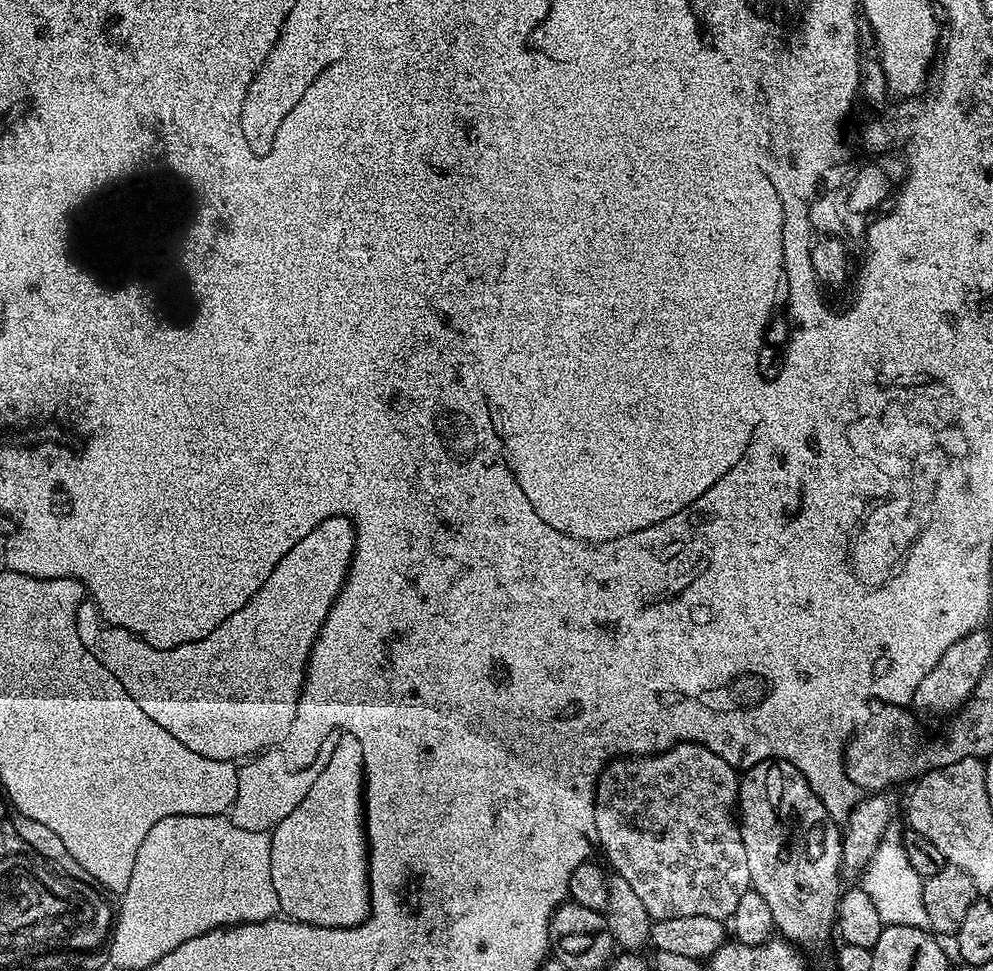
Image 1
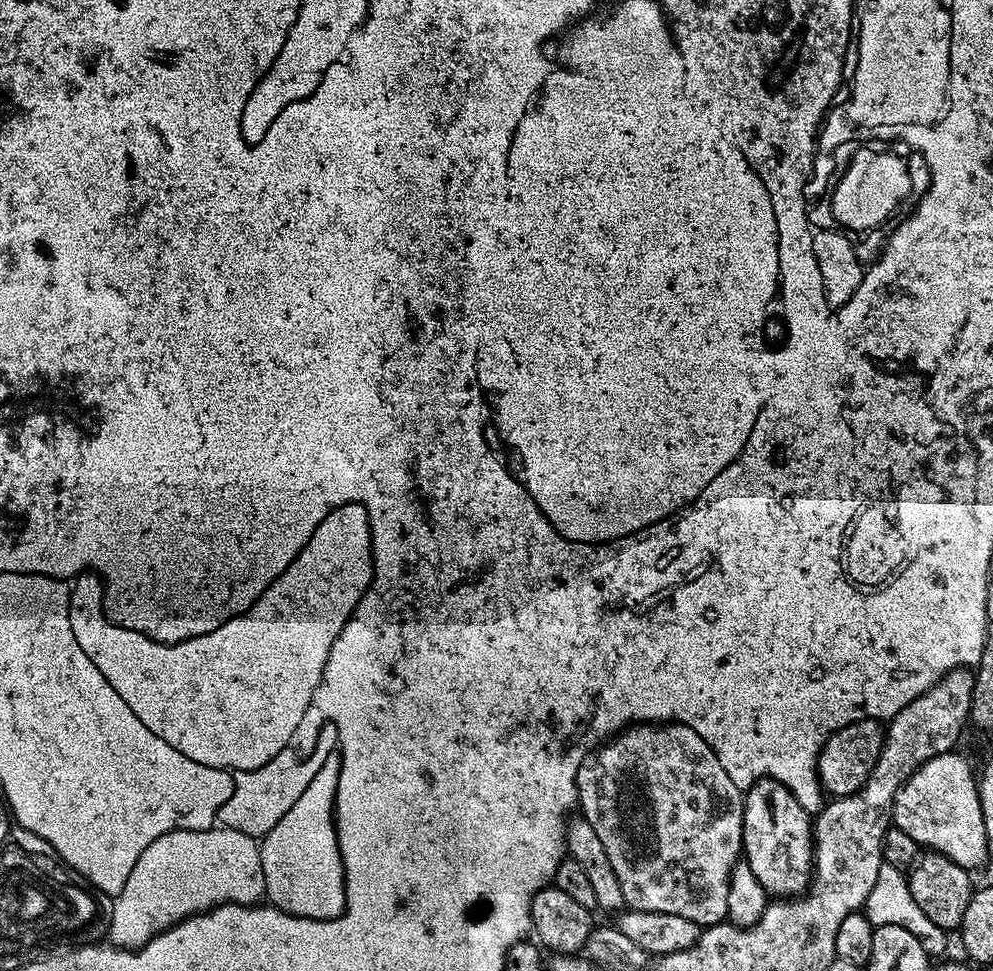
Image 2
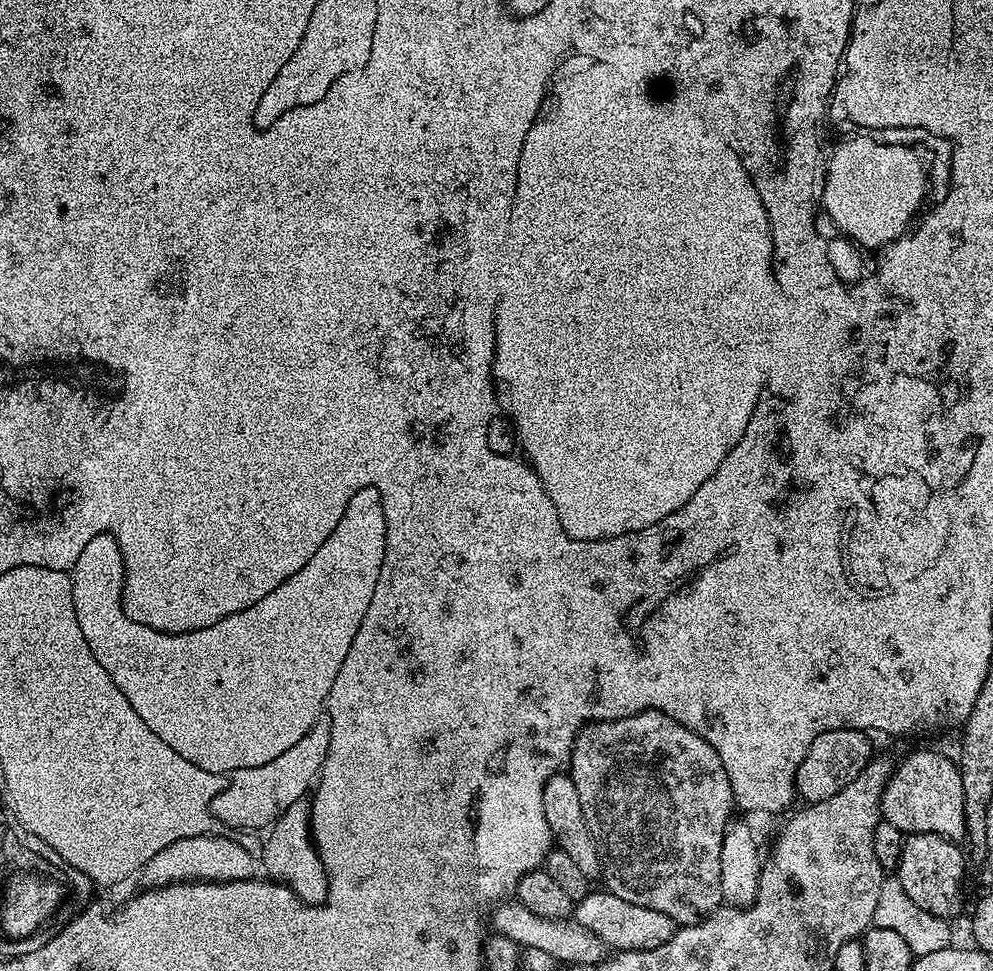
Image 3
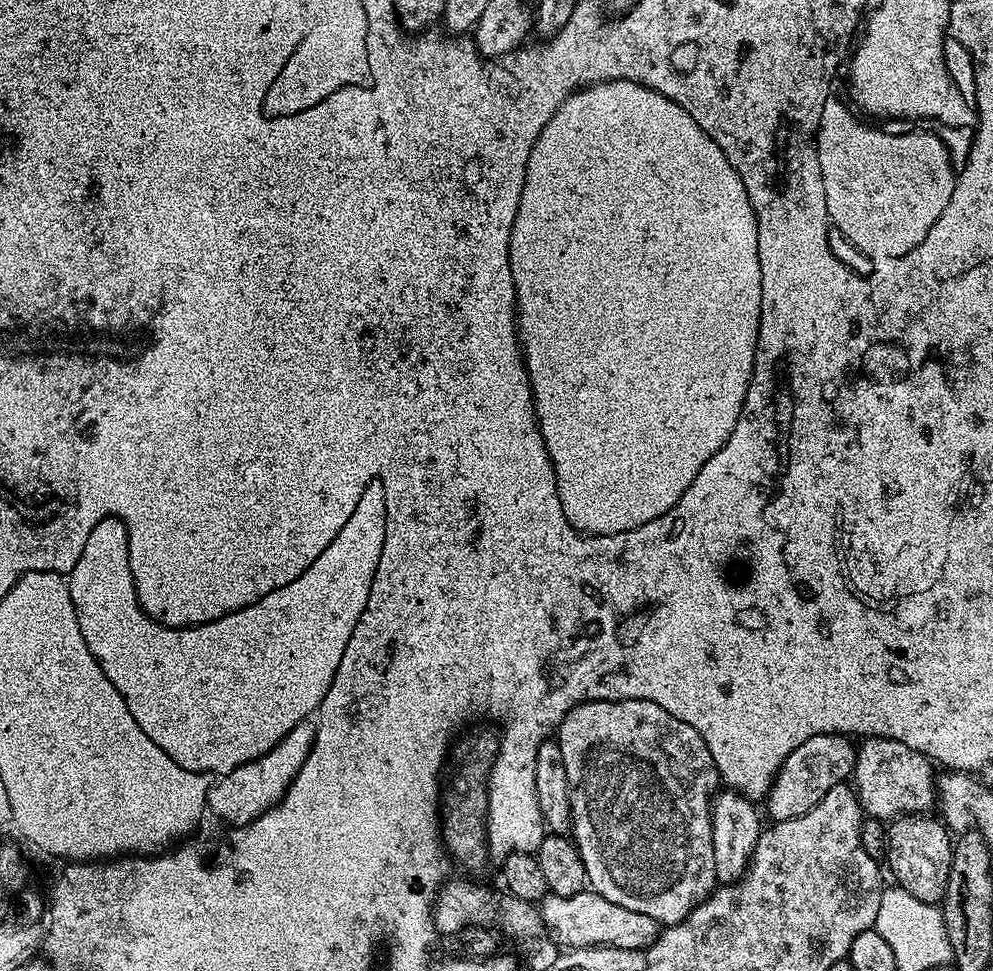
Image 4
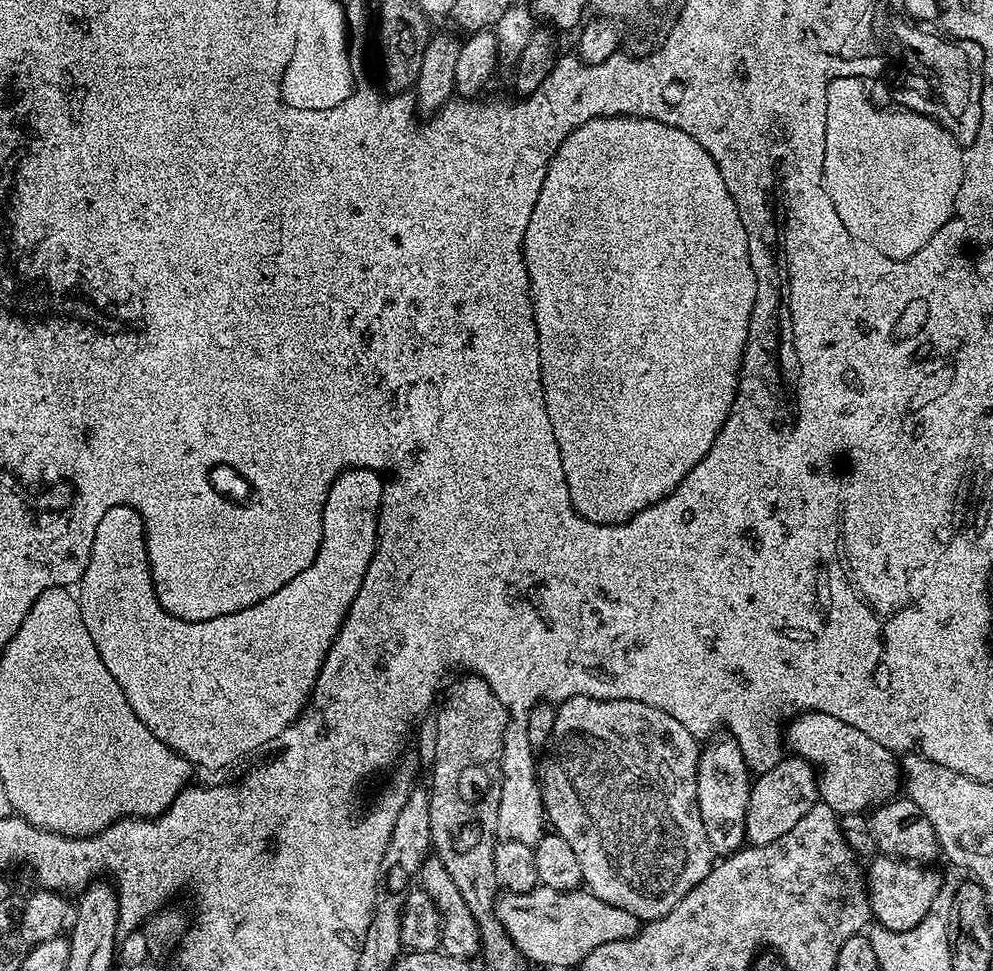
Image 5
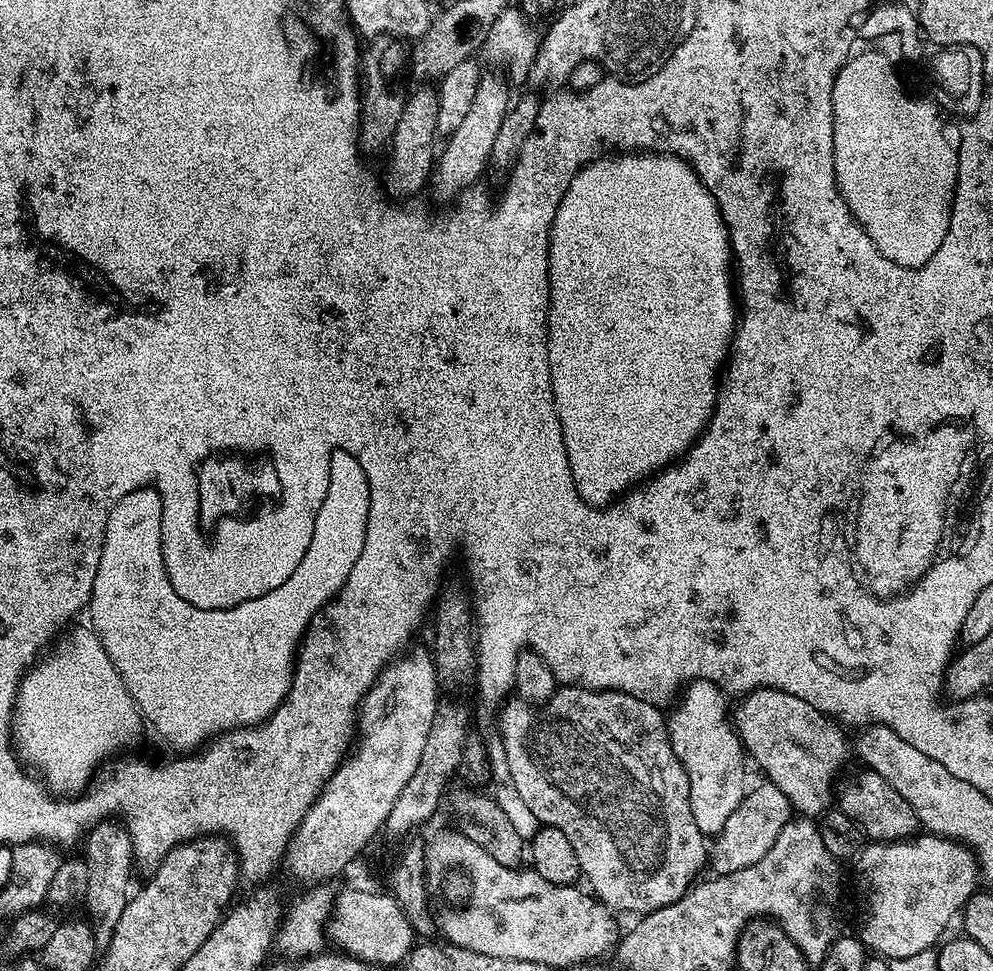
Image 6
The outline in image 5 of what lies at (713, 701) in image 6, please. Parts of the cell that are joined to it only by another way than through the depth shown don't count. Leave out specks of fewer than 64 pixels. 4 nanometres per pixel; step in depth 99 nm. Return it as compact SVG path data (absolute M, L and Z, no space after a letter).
M723 739L705 743L698 762L698 810L702 814L702 826L706 826L706 838L710 838L712 851L720 858L745 847L746 806L750 802L754 779L748 763L742 758L738 742Z

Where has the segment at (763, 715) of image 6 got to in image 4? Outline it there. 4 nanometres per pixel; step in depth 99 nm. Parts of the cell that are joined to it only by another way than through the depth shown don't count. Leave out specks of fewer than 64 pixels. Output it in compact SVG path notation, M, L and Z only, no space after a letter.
M867 737L856 749L856 765L852 770L851 779L854 781L856 797L860 800L861 809L868 818L891 822L897 816L905 814L931 813L938 804L938 772L932 761L918 750L910 750L910 746L894 738Z

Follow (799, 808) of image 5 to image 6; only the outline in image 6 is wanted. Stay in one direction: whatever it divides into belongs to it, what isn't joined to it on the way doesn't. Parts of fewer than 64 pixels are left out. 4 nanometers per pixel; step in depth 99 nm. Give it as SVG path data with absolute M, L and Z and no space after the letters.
M761 782L753 792L751 789L745 795L738 810L734 810L730 818L726 818L726 826L719 836L715 837L710 848L710 868L711 866L713 868L711 871L723 874L742 870L746 866L754 866L758 858L764 857L766 850L774 846L778 834L782 834L782 830L788 825L788 821L793 819L793 816L792 804L782 794L782 790L778 790L778 786L773 784Z

